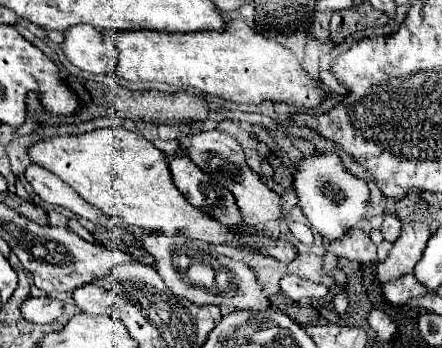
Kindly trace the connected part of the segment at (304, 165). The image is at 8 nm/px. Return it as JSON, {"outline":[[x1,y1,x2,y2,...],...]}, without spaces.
{"outline":[[337,151,311,153,309,157,295,163,293,173,293,191,297,193,299,207,305,217,309,217,311,227,315,227,325,239,343,237,353,225,357,225,357,217,365,217,369,209,369,185,365,179,351,175]]}

